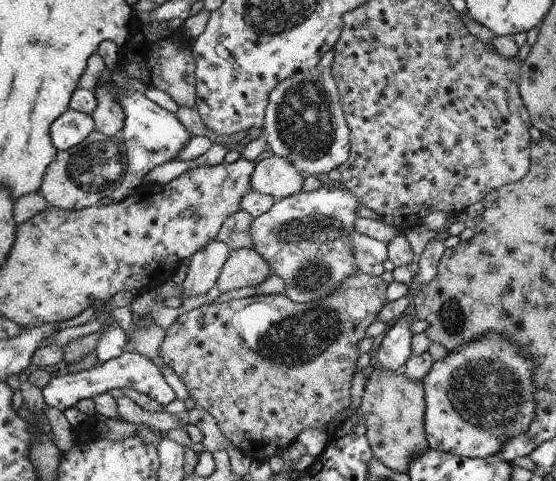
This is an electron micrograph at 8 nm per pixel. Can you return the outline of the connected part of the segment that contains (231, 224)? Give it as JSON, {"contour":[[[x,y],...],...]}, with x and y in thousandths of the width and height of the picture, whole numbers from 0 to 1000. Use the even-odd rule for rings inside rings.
{"contour":[[[442,437],[426,439],[401,466],[392,497],[417,520],[457,514],[457,497],[451,489],[451,470],[457,457],[459,453]]]}

